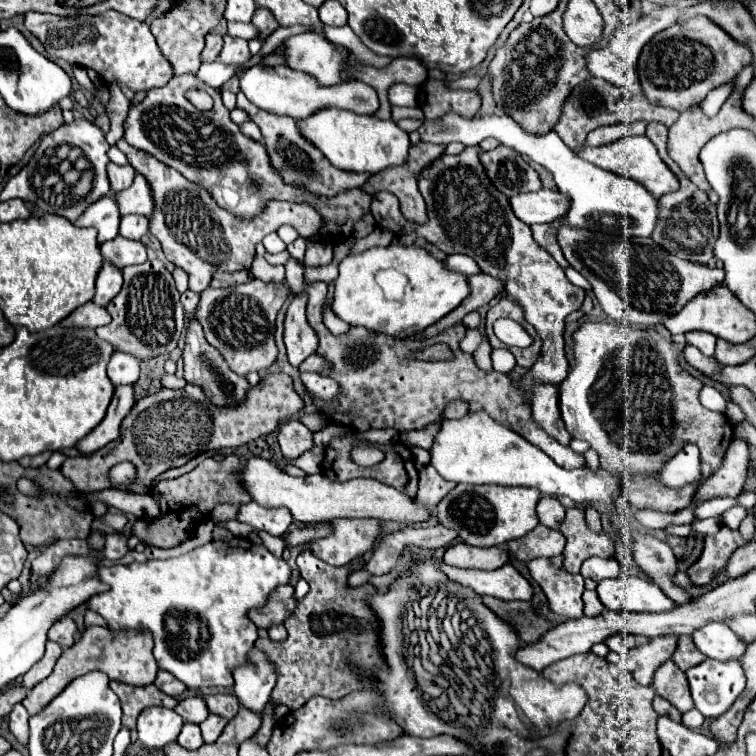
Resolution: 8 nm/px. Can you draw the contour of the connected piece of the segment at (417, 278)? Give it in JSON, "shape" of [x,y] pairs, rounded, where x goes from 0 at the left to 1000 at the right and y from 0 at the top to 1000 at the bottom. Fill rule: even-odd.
{"shape":[[[516,323],[511,328],[487,328],[479,336],[460,339],[450,347],[447,357],[447,368],[442,370],[439,413],[463,431],[481,431],[487,437],[508,439],[524,447],[540,447],[601,410],[603,402],[608,402],[619,392],[616,365],[635,360],[622,339],[595,336],[587,341],[587,347],[582,347],[571,341],[561,328],[534,328],[524,323]],[[585,349],[590,354],[598,354],[598,360]],[[513,354],[521,354],[540,368],[540,378],[534,381],[534,392],[529,397],[511,394],[505,381],[495,370],[497,360]]]}

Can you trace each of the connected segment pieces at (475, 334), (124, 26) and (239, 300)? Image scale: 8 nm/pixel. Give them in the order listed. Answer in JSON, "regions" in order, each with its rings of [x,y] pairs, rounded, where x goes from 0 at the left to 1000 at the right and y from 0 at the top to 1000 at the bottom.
{"regions":[[[[619,437],[619,439],[616,439],[616,447],[608,452],[608,460],[614,460],[614,466],[619,466],[619,468],[627,468],[630,460],[638,455],[638,450],[640,450],[638,439],[632,439],[632,437]]],[[[143,13],[127,21],[98,24],[37,16],[32,19],[32,34],[56,56],[69,77],[82,77],[93,85],[127,93],[140,114],[153,108],[183,122],[217,114],[228,103],[228,90],[222,79],[212,71],[198,34],[193,29],[164,21],[161,16]]],[[[333,370],[312,381],[272,381],[267,386],[259,421],[265,423],[272,450],[299,474],[302,484],[315,497],[354,489],[365,479],[365,415],[381,394],[378,376],[352,376]]]]}

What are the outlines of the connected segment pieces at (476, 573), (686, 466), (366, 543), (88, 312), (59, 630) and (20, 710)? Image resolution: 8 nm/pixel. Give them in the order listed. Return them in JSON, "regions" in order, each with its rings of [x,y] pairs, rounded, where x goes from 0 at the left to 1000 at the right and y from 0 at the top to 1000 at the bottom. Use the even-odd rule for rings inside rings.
{"regions":[[[[577,738],[577,751],[582,751],[598,770],[614,772],[624,778],[630,786],[656,788],[661,794],[701,794],[704,775],[696,765],[677,746],[667,746],[659,754],[616,754],[616,751],[598,751]]],[[[907,587],[894,603],[889,603],[868,627],[865,632],[884,646],[905,646],[910,640],[921,640],[931,635],[926,598],[921,587]]],[[[439,688],[442,704],[431,712],[413,714],[410,728],[439,749],[455,749],[495,725],[503,709],[500,688]]],[[[122,399],[101,407],[93,418],[90,418],[90,429],[98,434],[130,434],[130,431],[140,431],[146,429],[146,415],[140,413],[140,407],[132,407]]],[[[79,817],[69,831],[63,833],[63,847],[77,849],[82,857],[93,857],[98,852],[98,839],[101,839],[101,825],[95,817]]],[[[21,931],[11,947],[11,958],[13,958],[13,968],[24,976],[24,981],[34,984],[37,981],[37,939],[32,937],[32,931]]]]}

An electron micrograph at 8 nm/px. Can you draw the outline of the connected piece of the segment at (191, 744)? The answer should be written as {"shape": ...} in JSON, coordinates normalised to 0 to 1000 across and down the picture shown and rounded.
{"shape":[[[243,958],[241,960],[241,968],[238,968],[238,974],[235,974],[235,984],[241,987],[241,989],[246,989],[246,992],[259,992],[259,989],[265,989],[267,984],[270,984],[270,979],[267,979],[267,971],[265,971],[265,963],[262,963],[262,958]]]}

